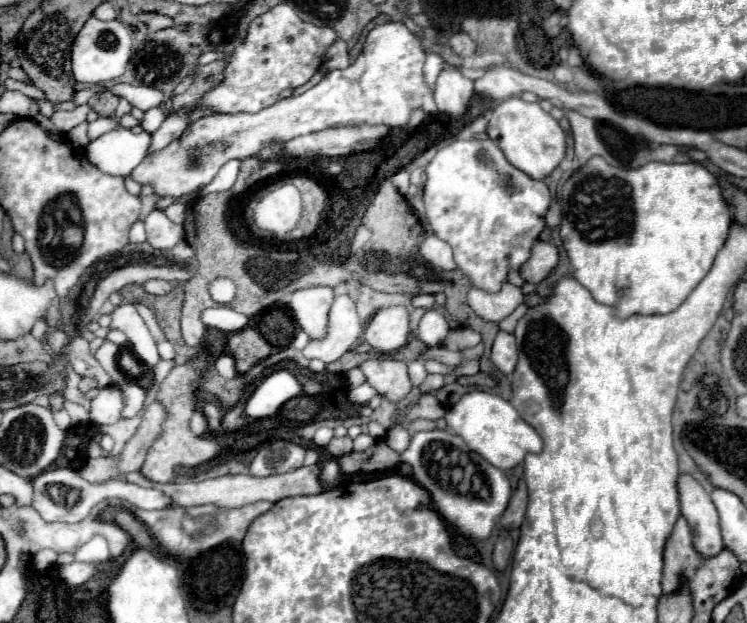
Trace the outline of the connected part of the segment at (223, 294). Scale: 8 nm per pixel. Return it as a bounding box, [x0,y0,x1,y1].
[208,278,236,304]

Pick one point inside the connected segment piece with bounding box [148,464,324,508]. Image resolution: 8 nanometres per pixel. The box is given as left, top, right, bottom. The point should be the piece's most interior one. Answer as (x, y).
(227, 491)

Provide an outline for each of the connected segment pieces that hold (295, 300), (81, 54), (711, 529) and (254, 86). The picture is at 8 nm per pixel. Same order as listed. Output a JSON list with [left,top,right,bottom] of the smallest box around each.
[[288,286,330,340],[72,18,132,84],[678,474,724,554],[150,4,336,150]]

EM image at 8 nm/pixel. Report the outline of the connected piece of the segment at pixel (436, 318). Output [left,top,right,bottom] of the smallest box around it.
[416,308,450,346]

